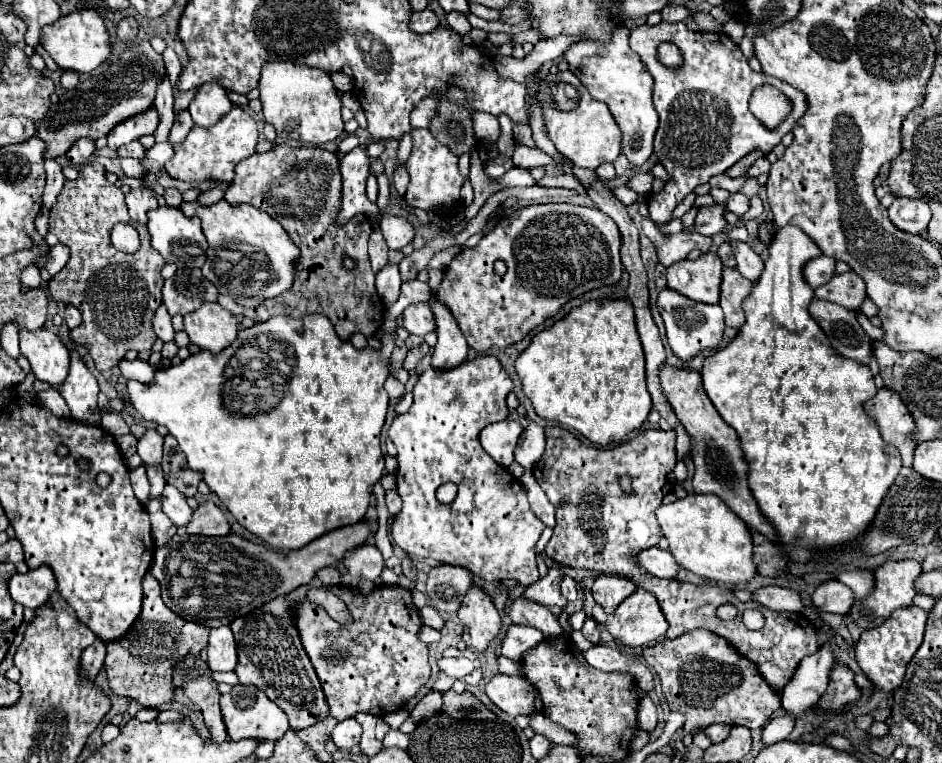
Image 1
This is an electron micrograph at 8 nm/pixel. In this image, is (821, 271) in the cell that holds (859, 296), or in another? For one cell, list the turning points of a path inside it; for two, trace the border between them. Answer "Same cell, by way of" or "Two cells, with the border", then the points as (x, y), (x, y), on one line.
Two cells, with the border (814, 289), (819, 288), (819, 286), (823, 286), (823, 284), (827, 284), (827, 282), (831, 280), (834, 274)

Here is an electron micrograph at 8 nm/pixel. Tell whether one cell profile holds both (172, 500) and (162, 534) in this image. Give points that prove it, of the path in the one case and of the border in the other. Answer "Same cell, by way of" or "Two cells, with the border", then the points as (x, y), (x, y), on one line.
Two cells, with the border (162, 497), (163, 512), (173, 521), (173, 524), (175, 524), (175, 526), (178, 527)

